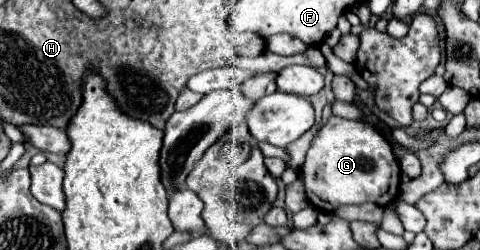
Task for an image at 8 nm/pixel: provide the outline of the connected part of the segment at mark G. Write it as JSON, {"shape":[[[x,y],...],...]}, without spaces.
{"shape":[[[332,115],[314,135],[300,175],[308,201],[324,213],[332,213],[340,205],[390,205],[398,197],[400,187],[400,169],[386,137],[372,125],[336,115]]]}

